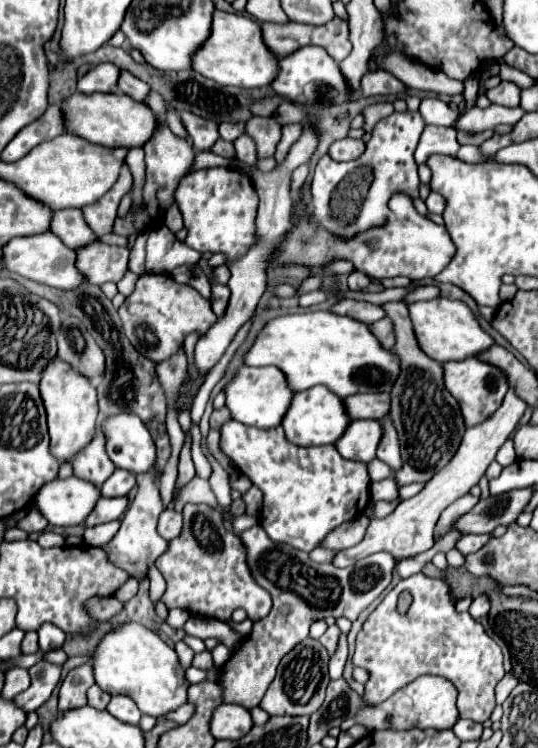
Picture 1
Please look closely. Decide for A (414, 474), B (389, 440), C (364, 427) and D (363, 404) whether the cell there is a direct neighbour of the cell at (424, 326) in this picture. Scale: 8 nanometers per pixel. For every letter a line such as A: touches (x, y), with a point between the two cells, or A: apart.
A: touches (418, 340)
B: apart
C: apart
D: apart

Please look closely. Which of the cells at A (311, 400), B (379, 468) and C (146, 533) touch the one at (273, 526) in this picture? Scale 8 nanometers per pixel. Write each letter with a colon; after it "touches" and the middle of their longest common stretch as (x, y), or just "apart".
A: touches (301, 445)
B: touches (367, 472)
C: apart

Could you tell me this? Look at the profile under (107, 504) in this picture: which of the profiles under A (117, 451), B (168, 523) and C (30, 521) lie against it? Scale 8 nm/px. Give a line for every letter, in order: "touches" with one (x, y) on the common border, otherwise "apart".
A: apart
B: apart
C: apart

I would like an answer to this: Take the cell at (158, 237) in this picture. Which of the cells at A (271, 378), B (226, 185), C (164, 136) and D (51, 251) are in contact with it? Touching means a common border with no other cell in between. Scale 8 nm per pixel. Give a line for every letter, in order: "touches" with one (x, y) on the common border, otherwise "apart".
A: apart
B: touches (191, 248)
C: touches (155, 227)
D: apart

